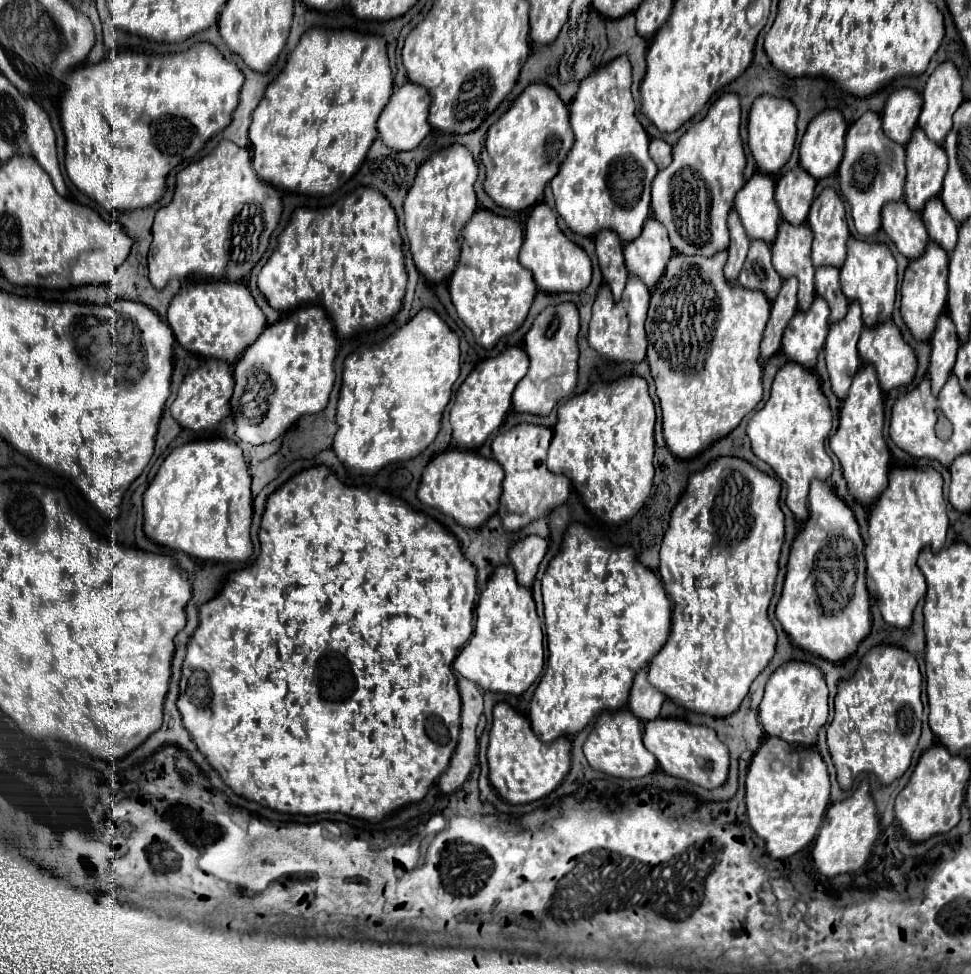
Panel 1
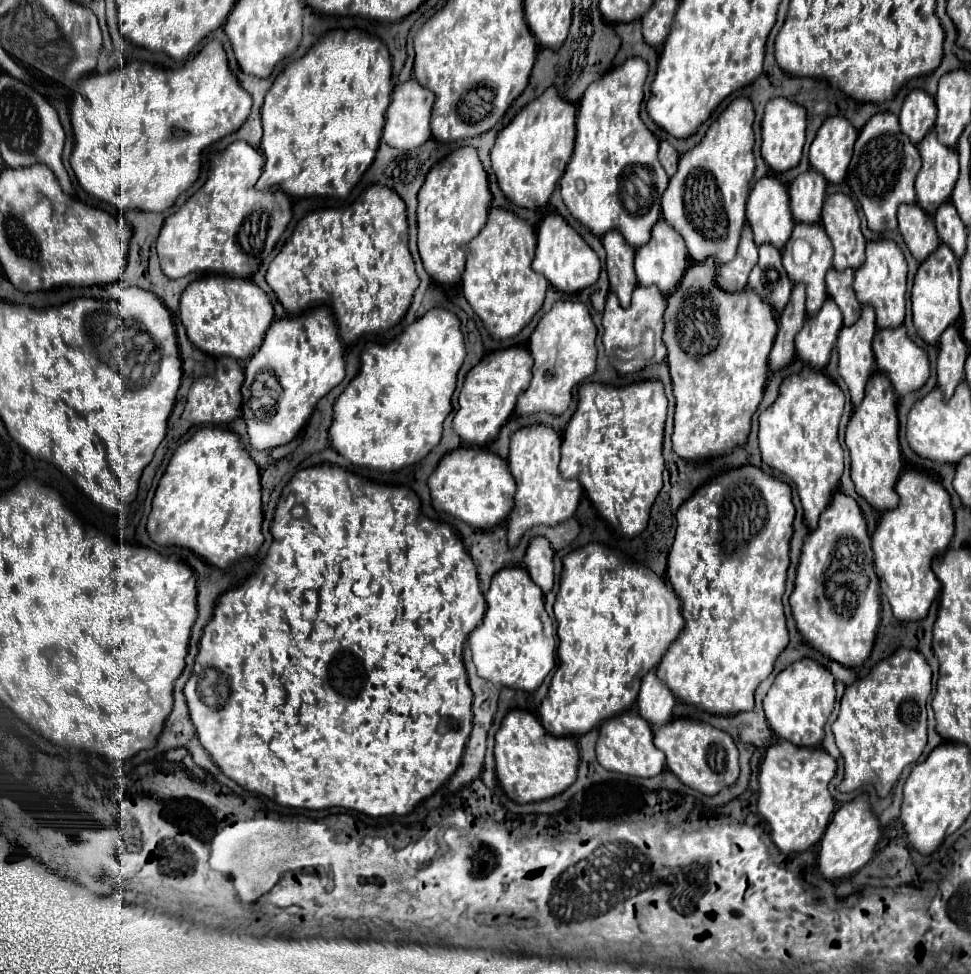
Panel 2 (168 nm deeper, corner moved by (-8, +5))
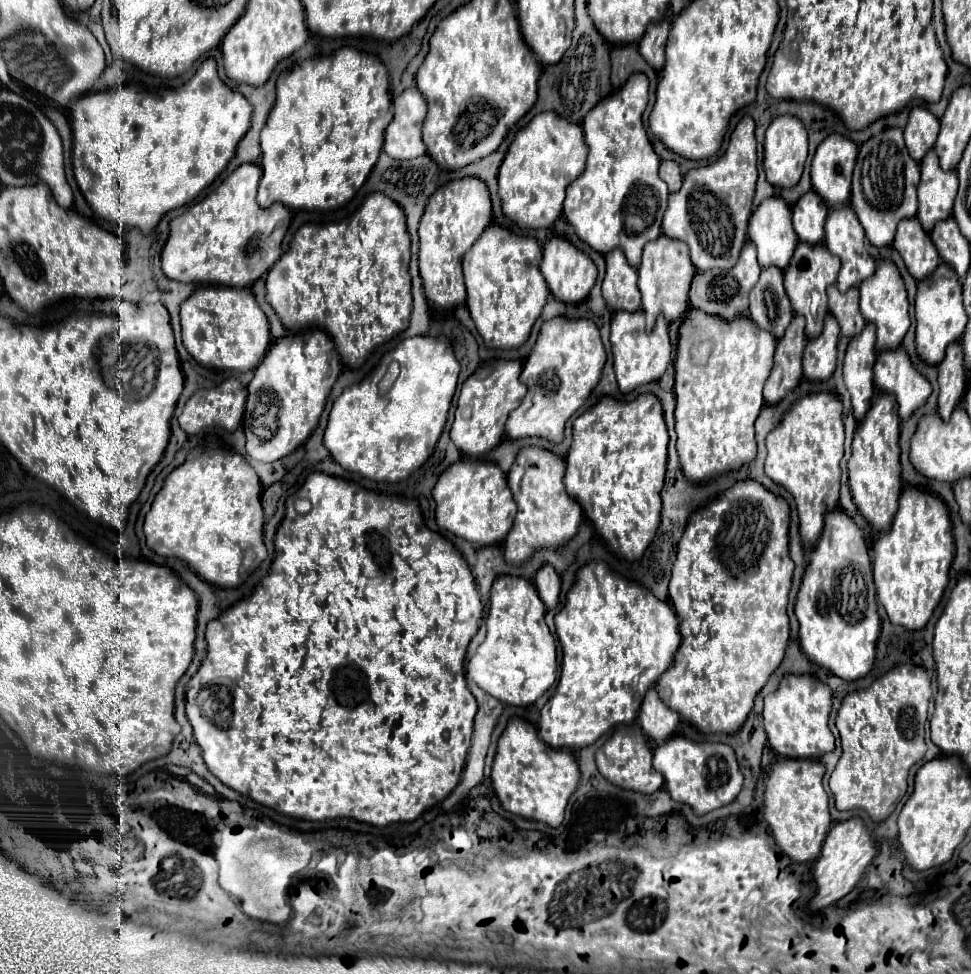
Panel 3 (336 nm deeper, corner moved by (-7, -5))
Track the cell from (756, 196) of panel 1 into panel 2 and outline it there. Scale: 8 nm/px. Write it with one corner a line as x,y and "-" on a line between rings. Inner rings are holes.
765,176
753,186
753,190
751,190
749,198
747,198
747,222
753,228
757,246
771,244
777,250
781,250
781,246
785,246
785,242
789,240
789,234
791,234
791,230
795,226
795,220
791,216
787,188
775,176

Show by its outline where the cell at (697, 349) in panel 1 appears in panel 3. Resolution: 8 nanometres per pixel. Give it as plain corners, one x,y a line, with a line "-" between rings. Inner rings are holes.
692,308
678,330
676,350
676,450
684,476
692,482
706,480
724,472
738,470
742,464
756,458
754,420
764,408
762,386
770,374
776,338
762,328
756,328
750,318
722,320

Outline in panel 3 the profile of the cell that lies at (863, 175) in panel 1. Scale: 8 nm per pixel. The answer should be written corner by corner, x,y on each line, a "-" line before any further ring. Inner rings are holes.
886,128
860,146
856,158
856,172
852,178
850,202
860,224
864,226
870,244
874,246
892,244
898,220
916,216
918,180
920,180
918,162
910,158
900,128

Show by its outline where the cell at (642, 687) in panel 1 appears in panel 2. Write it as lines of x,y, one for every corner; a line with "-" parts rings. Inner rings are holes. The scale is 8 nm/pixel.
653,670
647,672
641,682
637,706
639,706
639,714
655,728
663,726
673,718
675,696
665,684
659,682

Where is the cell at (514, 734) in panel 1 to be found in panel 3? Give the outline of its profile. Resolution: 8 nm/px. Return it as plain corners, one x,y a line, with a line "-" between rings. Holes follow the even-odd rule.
512,718
502,732
492,766
492,786
504,810
522,818
540,820
552,828
562,824
564,808
580,780
576,758
566,750
554,750
544,744
536,728
520,718

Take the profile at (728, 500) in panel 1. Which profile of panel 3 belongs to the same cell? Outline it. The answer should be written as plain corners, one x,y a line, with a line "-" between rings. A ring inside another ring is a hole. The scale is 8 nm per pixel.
754,480
736,482
688,518
670,578
670,602
680,618
682,644
674,664
656,682
656,692
668,708
702,732
734,734
752,710
756,694
784,658
790,636
786,604
794,570
788,556
788,526
788,502

